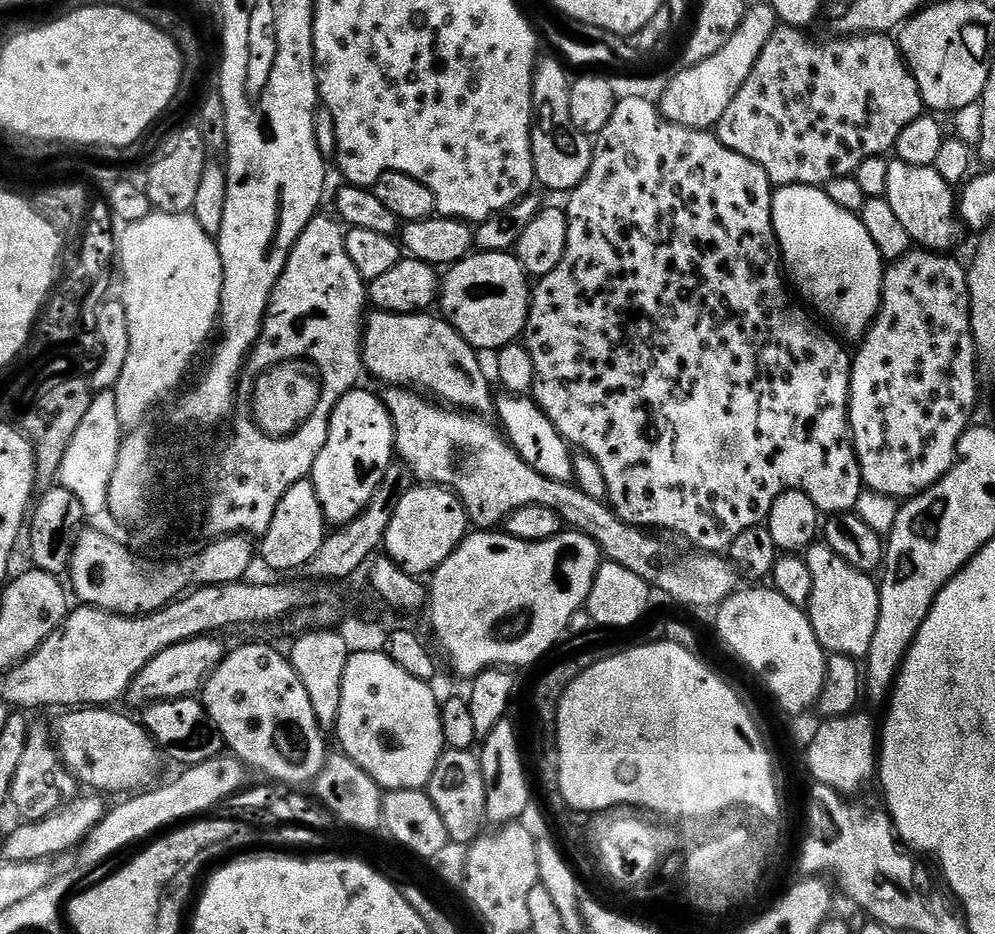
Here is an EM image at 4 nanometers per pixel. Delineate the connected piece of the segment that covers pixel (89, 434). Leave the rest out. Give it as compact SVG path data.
M113 389L95 393L88 413L82 418L73 441L62 460L58 477L61 487L70 490L82 504L85 517L104 516L108 509L110 480L117 469L122 429L118 422L117 396Z

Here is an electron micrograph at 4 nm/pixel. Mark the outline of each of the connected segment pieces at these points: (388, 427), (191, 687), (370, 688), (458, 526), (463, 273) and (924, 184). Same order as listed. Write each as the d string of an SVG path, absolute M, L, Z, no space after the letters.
M357 386L347 392L337 402L332 411L326 434L326 446L318 454L312 467L311 481L318 490L318 502L322 502L324 518L332 526L343 526L363 514L374 498L374 490L383 482L384 476L394 464L396 451L396 428L392 425L392 415L379 395L367 392L364 386Z
M215 635L196 636L186 642L178 642L162 654L158 654L133 679L125 701L130 705L143 709L149 704L156 704L159 700L177 700L183 696L195 697L204 687L204 681L211 676L214 669L224 660L226 647Z
M384 651L349 655L344 677L342 678L342 710L334 732L335 735L340 735L341 746L339 747L344 755L352 759L370 778L376 780L381 789L394 792L406 790L407 788L423 789L430 782L430 778L434 774L434 766L438 766L441 754L446 751L444 735L442 734L442 718L440 717L441 701L439 699L436 700L435 694L432 693L432 687L433 685L429 681L414 678L414 674L406 674L406 670L402 670L402 666L398 666L398 662L391 660Z
M421 483L420 488L409 487L403 493L394 510L390 530L382 545L387 559L394 561L402 570L417 578L427 577L435 572L455 548L462 543L470 531L468 511L450 488L438 484Z
M479 250L473 251L471 254L459 260L457 264L451 265L447 269L448 273L443 273L442 283L440 286L440 294L438 297L439 307L444 307L442 311L443 319L447 320L449 324L453 325L457 332L460 333L460 337L466 341L467 344L472 345L477 350L483 350L483 348L492 348L491 350L499 350L505 348L507 344L519 341L524 331L524 323L528 320L528 305L530 303L530 280L526 275L524 267L516 261L515 255L512 252L482 252Z
M893 159L890 174L886 174L884 196L894 209L894 214L901 220L906 234L910 234L913 245L929 252L942 253L947 253L955 246L956 239L962 233L962 224L958 219L958 196L953 185L948 184L946 178L936 172L935 167L910 166Z

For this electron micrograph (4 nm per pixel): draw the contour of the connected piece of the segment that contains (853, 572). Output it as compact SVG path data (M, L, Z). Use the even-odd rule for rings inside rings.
M823 542L813 543L807 549L806 559L810 566L810 574L814 574L814 590L810 594L807 606L808 620L814 626L814 634L818 642L824 647L825 653L853 658L867 657L870 641L874 639L874 626L878 626L878 610L880 609L880 589L877 581L869 573L860 572L850 562L846 562L830 550L830 546Z

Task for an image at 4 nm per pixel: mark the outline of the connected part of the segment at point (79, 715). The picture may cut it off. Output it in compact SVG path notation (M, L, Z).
M84 706L79 710L65 711L60 729L55 729L54 740L65 766L75 774L81 785L89 784L92 787L89 789L100 794L132 794L153 783L158 745L144 729L143 723L136 721L135 724L120 712L108 711L112 710L104 706Z

